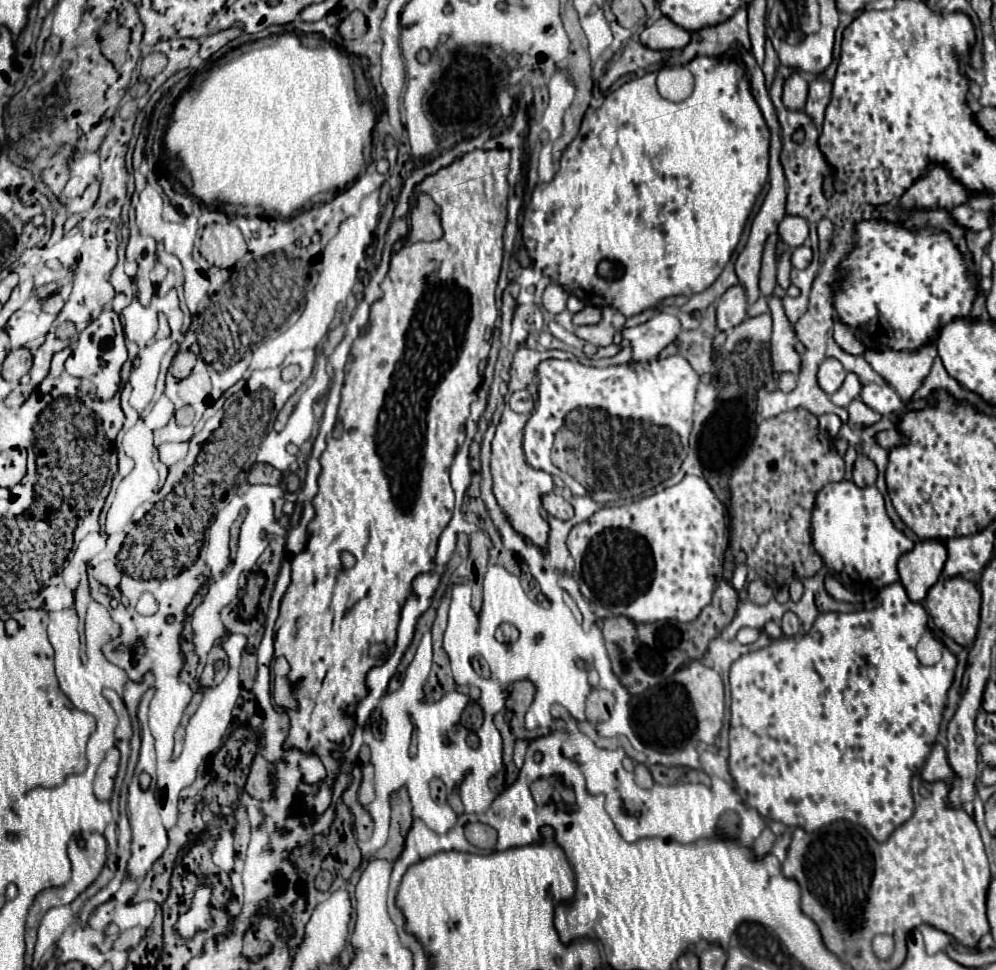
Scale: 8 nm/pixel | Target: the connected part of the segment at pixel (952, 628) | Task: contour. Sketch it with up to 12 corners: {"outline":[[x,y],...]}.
{"outline":[[962,577],[938,581],[926,597],[936,627],[972,645],[980,591]]}

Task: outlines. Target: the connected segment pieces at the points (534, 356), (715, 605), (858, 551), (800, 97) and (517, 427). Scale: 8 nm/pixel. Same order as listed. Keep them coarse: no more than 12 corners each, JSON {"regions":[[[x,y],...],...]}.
{"regions":[[[524,345],[514,353],[506,399],[528,389],[538,397],[538,363],[574,359],[566,351],[532,351]],[[720,581],[690,623],[604,619],[614,675],[630,695],[702,659],[738,593]],[[828,483],[812,543],[846,589],[898,581],[914,547],[876,487]],[[800,71],[784,81],[782,101],[788,109],[802,109],[808,81]],[[506,403],[492,441],[494,495],[514,531],[546,551],[548,473],[526,463],[530,413]]]}

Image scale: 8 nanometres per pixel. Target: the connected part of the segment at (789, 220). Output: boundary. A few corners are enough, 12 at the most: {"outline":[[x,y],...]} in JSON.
{"outline":[[786,215],[778,235],[796,249],[808,239],[808,223],[798,215]]}

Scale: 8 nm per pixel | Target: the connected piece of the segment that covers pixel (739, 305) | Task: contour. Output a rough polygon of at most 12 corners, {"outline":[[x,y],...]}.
{"outline":[[730,287],[716,303],[718,331],[746,319],[746,295]]}

